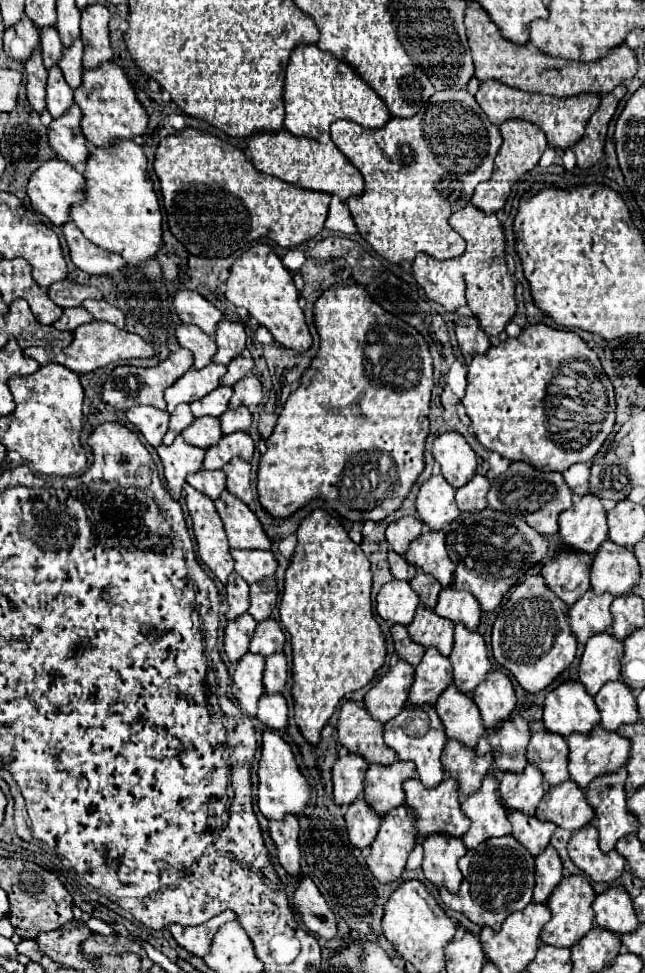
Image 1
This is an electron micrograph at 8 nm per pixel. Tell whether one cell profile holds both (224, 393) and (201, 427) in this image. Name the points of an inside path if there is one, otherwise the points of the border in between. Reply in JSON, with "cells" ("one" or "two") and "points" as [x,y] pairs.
{"cells":"two","points":[[194,418],[202,418],[205,416],[214,416],[219,418]]}

